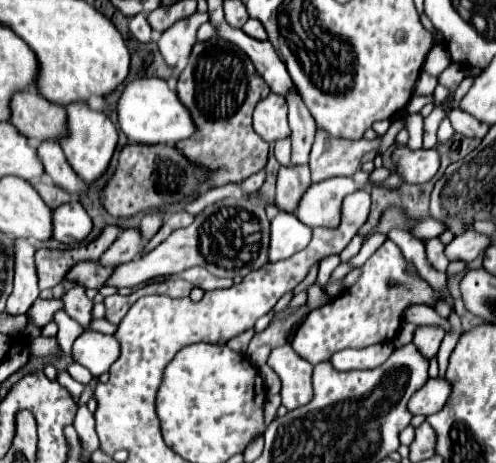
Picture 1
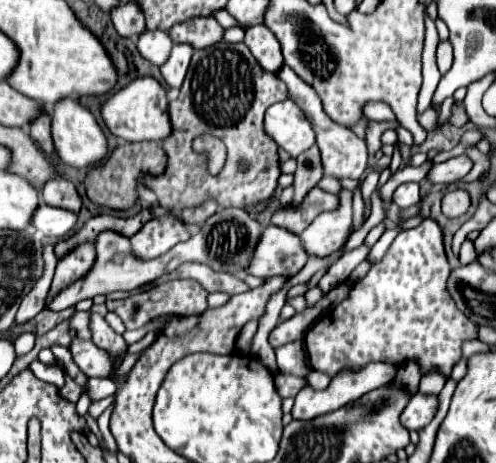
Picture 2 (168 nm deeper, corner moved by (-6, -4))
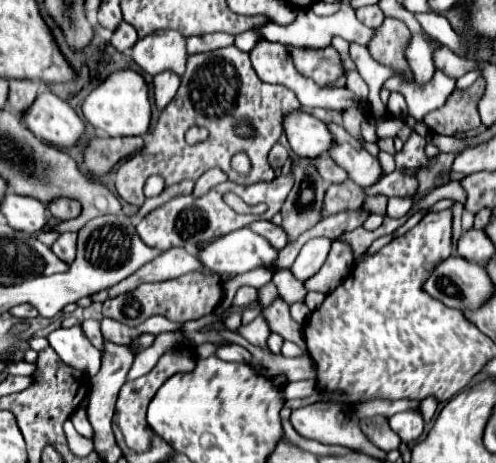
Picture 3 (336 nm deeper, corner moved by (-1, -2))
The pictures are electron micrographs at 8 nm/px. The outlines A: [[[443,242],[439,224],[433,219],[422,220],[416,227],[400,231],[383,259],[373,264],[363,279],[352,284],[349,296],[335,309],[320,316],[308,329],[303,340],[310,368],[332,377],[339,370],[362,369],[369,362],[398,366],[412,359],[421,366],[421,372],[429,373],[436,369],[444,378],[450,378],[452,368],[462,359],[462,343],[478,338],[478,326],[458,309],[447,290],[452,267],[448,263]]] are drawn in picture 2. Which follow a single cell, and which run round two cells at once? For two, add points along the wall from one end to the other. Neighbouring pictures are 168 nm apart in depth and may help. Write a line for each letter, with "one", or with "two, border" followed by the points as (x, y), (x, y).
A: one

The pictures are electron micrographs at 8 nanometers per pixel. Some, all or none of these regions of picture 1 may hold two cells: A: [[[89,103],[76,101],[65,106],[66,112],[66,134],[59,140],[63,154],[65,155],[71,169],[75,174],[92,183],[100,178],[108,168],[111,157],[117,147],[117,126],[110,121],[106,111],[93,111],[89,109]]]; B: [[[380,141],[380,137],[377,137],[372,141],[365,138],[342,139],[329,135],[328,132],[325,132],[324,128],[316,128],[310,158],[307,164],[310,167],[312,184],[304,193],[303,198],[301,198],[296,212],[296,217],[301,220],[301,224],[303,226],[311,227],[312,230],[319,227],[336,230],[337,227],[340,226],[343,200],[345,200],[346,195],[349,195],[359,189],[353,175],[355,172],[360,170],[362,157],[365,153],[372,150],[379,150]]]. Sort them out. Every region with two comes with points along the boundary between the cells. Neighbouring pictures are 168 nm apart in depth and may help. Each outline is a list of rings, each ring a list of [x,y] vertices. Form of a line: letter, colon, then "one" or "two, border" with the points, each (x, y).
A: one
B: two, border (353, 178), (351, 176), (333, 176), (312, 183)

